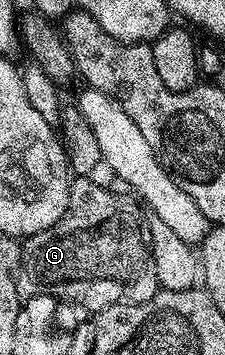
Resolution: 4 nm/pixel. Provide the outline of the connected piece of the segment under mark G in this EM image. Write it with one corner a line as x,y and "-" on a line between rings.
90,177
75,178
71,182
68,205
60,221
21,240
22,260
18,274
19,284
25,290
27,287
31,296
52,295
58,301
71,299
72,302
87,307
90,313
97,313
105,307
115,305
143,303
160,290
150,248
152,233
148,233
146,211
133,198
112,193
109,186
102,184
101,187
100,184
93,183
94,181

